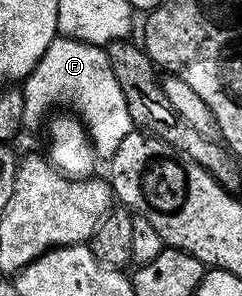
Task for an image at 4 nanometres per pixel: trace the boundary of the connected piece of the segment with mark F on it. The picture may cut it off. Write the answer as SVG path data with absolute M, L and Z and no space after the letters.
M57 36L47 47L38 66L24 78L20 89L24 102L22 125L25 129L41 127L47 117L46 112L64 101L74 108L72 110L84 125L99 159L110 160L122 139L134 130L126 98L110 66L108 53L99 45Z

